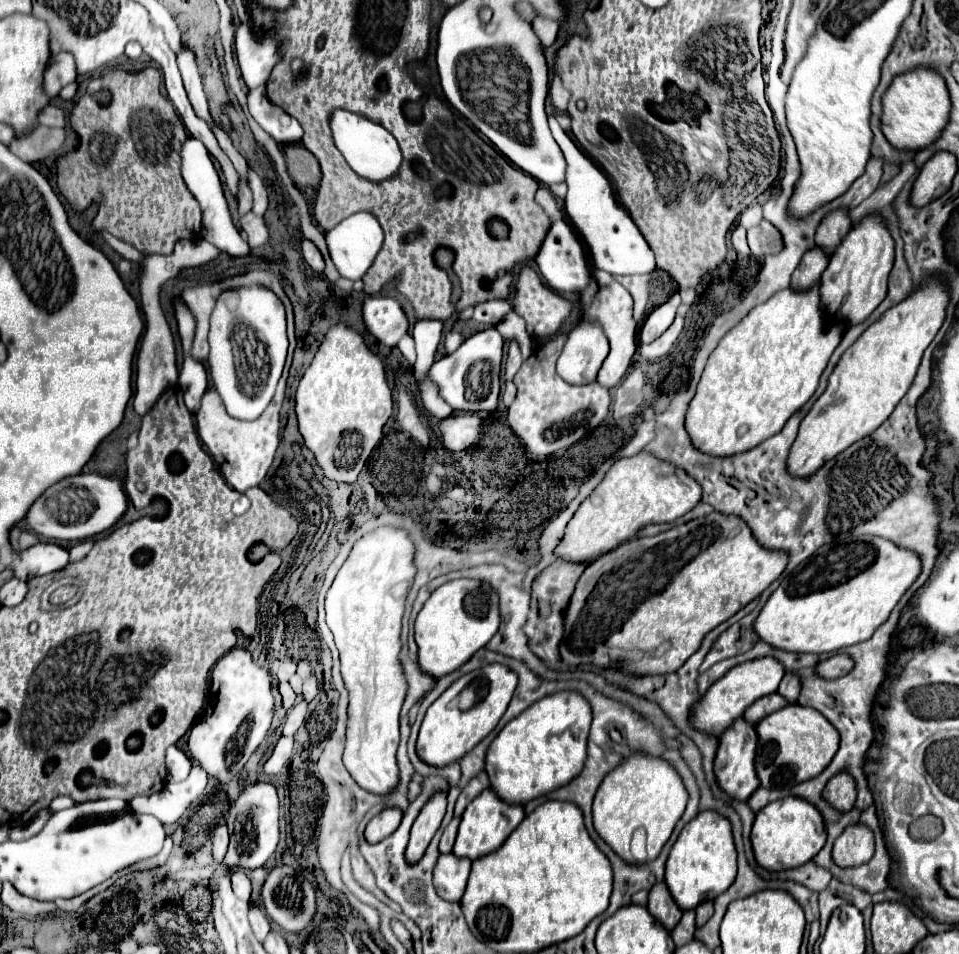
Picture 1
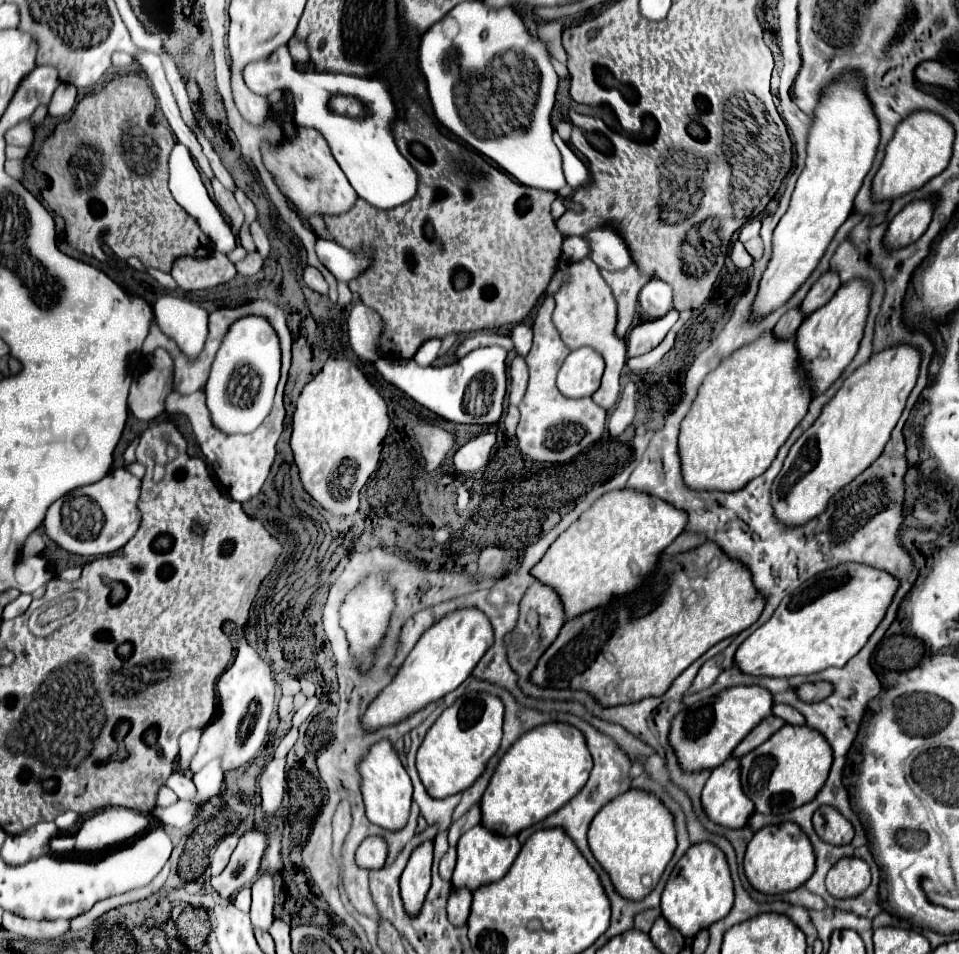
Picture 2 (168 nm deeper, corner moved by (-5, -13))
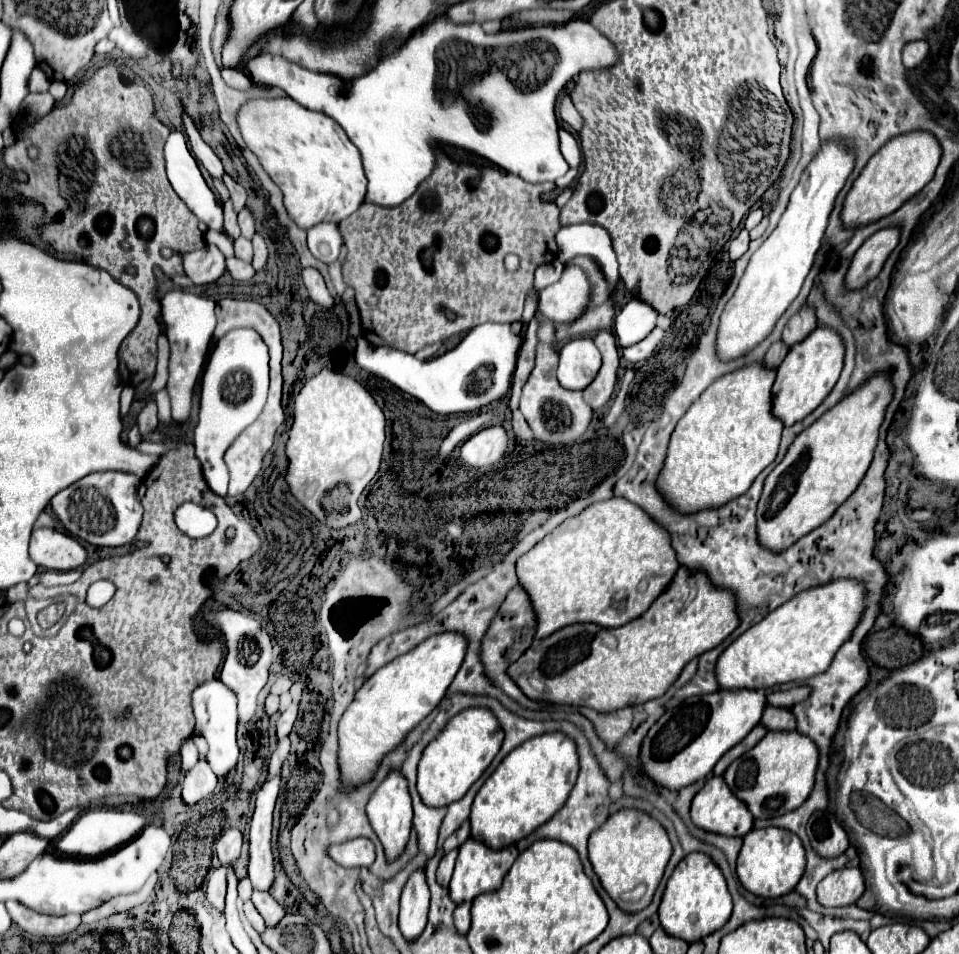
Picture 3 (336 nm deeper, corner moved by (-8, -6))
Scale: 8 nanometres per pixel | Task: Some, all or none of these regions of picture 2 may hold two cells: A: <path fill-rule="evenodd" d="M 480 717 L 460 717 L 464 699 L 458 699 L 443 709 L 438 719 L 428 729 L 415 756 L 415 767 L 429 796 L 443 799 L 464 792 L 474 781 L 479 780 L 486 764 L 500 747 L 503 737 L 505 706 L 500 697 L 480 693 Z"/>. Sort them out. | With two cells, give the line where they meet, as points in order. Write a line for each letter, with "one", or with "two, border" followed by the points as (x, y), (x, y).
A: one

